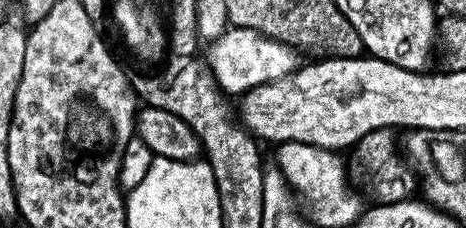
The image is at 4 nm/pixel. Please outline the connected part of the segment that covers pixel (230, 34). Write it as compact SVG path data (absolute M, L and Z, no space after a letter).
M227 26L222 36L209 44L208 66L219 87L230 97L241 97L256 85L271 83L291 74L299 66L299 52L275 39L264 37L253 29Z

